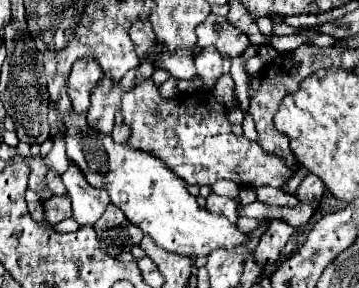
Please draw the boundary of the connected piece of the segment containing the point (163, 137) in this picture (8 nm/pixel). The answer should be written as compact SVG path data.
M149 78L123 94L121 112L125 124L131 126L127 142L159 156L187 184L211 186L225 178L243 188L273 186L285 190L285 182L293 176L293 166L287 166L283 158L269 156L257 146L257 142L233 134L225 106L217 102L211 92L197 92L193 100L163 98L159 86Z

